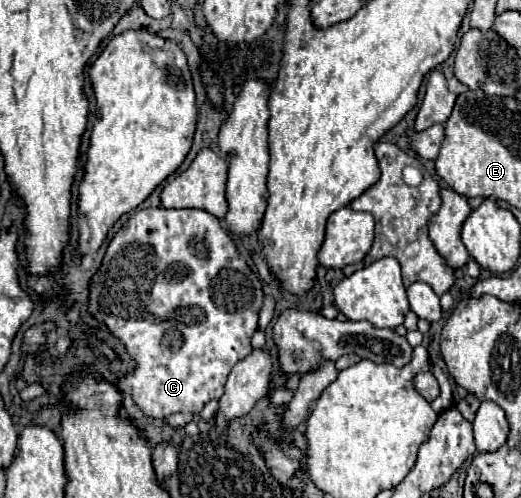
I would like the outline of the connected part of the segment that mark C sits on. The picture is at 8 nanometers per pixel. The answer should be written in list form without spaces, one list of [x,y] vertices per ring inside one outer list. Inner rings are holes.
[[[147,207],[147,209],[137,209],[129,215],[127,223],[117,231],[117,235],[109,241],[109,247],[105,251],[103,263],[99,267],[99,271],[91,277],[89,281],[89,301],[87,301],[87,313],[91,317],[95,317],[97,321],[101,321],[103,325],[107,325],[107,329],[119,339],[119,343],[125,347],[127,355],[131,357],[131,361],[135,361],[135,369],[125,373],[123,377],[119,377],[115,381],[115,385],[129,393],[133,397],[133,401],[141,407],[141,411],[147,417],[153,419],[167,419],[173,413],[193,413],[197,415],[209,401],[219,399],[223,395],[227,377],[233,369],[235,363],[239,363],[241,359],[245,359],[253,349],[251,349],[251,337],[257,331],[257,319],[259,319],[259,311],[263,305],[263,289],[261,289],[261,281],[259,277],[251,271],[251,267],[247,265],[247,261],[239,255],[235,241],[231,239],[231,235],[225,231],[223,223],[203,211],[203,209],[165,209],[165,207]],[[213,279],[215,283],[219,283],[219,287],[215,289],[215,301],[213,301]]]

